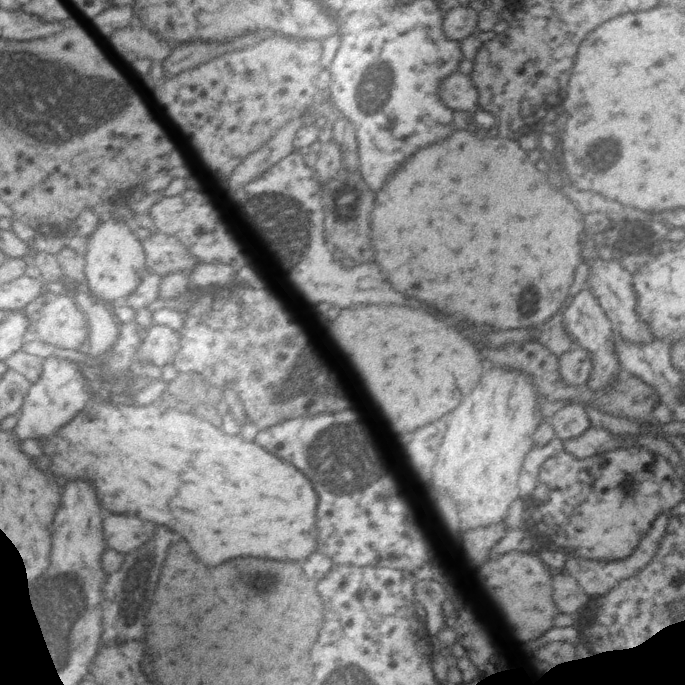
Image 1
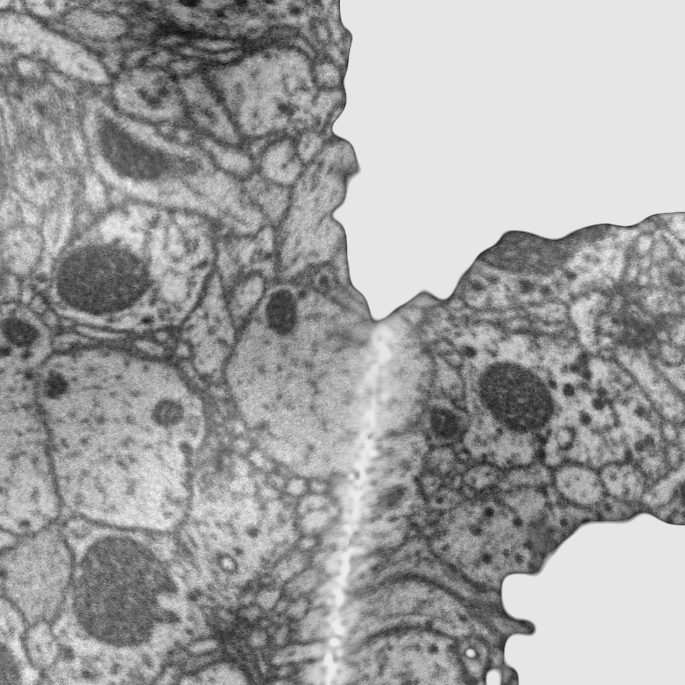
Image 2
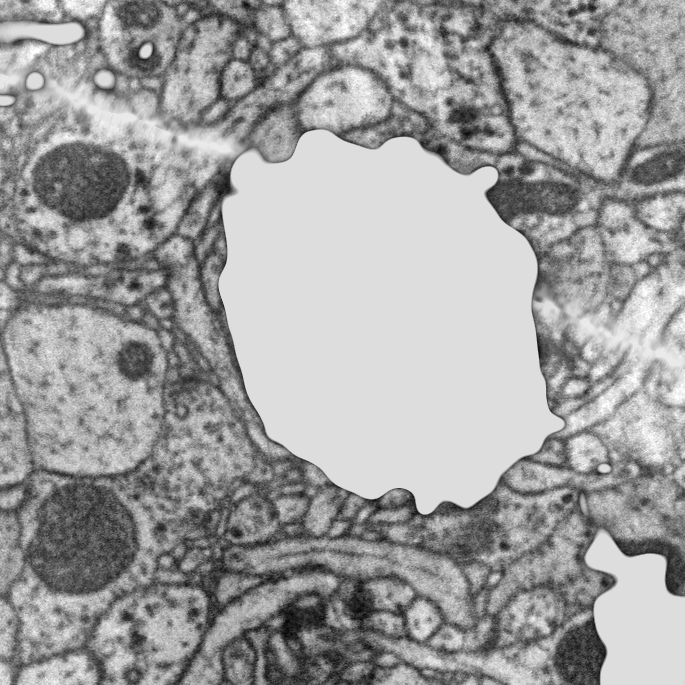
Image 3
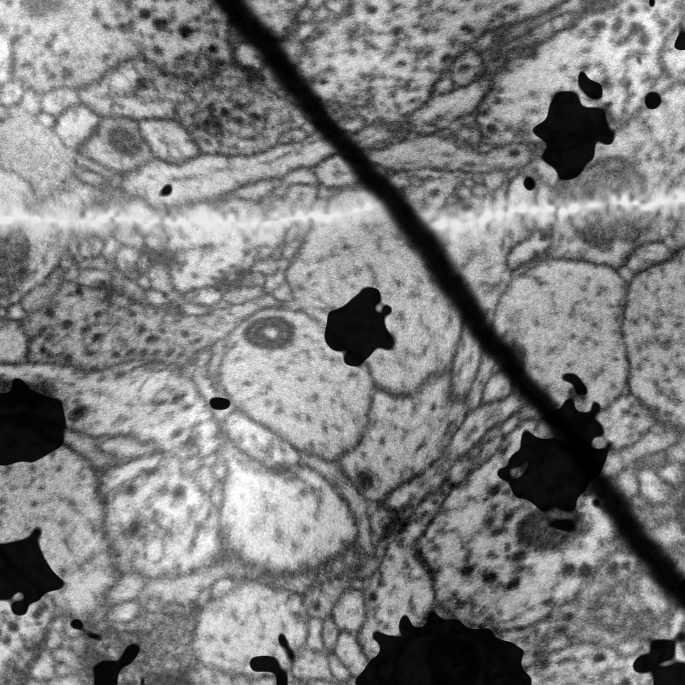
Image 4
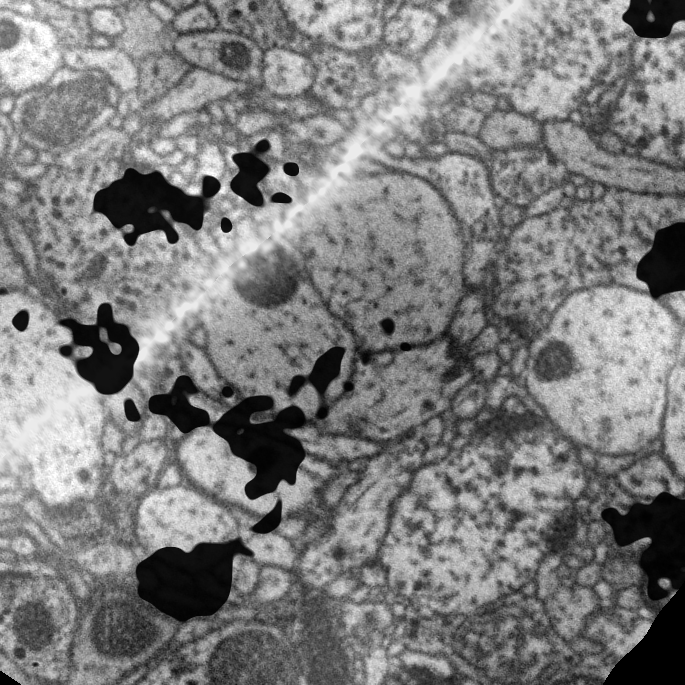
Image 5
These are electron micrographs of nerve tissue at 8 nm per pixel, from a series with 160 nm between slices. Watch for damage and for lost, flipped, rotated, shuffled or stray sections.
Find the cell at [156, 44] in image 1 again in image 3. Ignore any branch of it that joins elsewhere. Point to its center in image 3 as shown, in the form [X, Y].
[438, 579]

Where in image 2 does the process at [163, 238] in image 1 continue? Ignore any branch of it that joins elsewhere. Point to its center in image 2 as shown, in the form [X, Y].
[669, 402]

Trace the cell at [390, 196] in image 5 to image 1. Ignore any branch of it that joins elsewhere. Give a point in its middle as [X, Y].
[466, 221]

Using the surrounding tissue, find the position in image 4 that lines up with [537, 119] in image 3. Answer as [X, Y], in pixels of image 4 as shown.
[57, 475]

